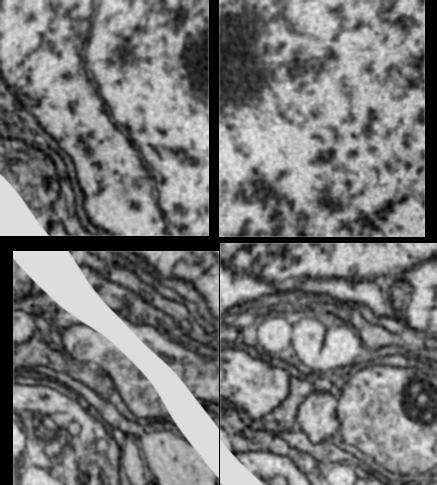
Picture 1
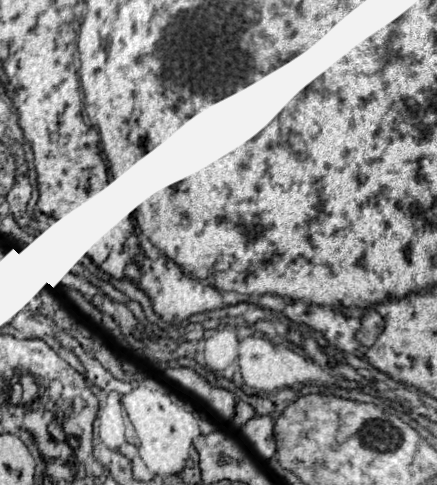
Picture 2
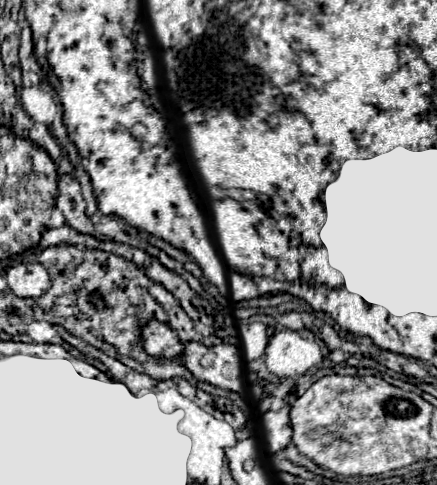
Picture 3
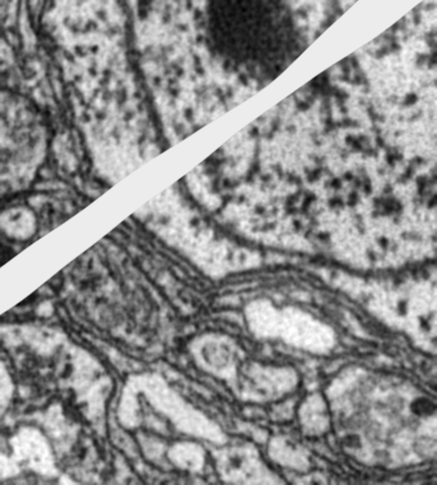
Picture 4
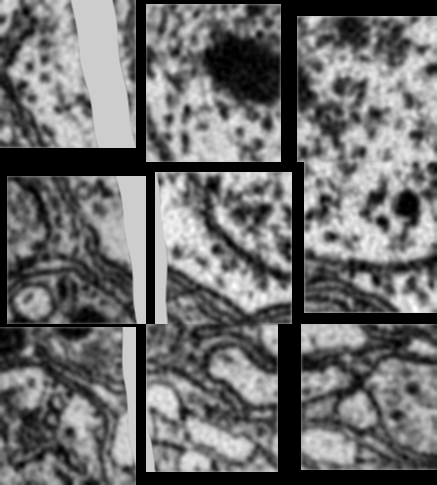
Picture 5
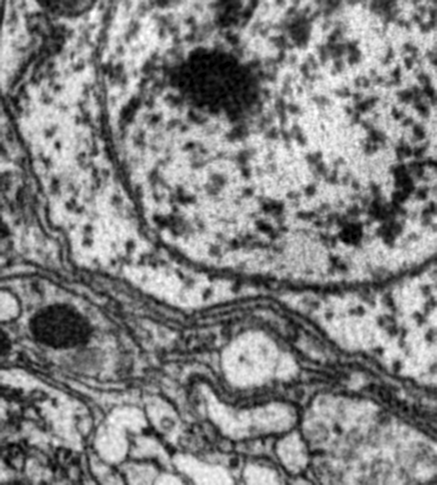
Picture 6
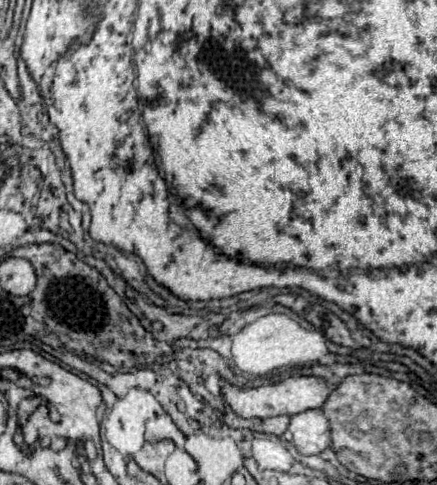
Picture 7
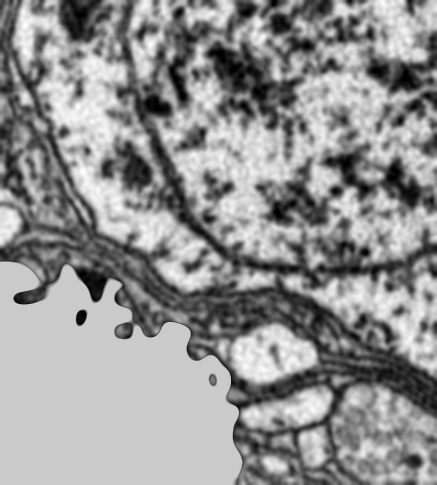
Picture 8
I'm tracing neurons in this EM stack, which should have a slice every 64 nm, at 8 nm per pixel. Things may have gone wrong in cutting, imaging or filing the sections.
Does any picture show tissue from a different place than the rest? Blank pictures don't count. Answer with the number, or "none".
none

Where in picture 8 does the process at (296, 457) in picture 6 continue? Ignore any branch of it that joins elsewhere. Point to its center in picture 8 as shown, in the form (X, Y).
(318, 450)

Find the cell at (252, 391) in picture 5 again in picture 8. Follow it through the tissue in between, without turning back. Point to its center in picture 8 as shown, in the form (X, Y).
(304, 408)

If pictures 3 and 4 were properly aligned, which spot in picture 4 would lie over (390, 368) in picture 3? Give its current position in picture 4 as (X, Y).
(419, 365)

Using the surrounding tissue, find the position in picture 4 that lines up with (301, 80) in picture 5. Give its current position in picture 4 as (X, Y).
(285, 31)

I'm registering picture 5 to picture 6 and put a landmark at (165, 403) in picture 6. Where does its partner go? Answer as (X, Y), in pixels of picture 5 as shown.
(191, 379)

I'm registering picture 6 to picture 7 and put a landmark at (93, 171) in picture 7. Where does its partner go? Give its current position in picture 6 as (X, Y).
(65, 199)

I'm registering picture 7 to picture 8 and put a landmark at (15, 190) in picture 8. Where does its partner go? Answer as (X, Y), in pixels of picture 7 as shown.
(18, 194)

